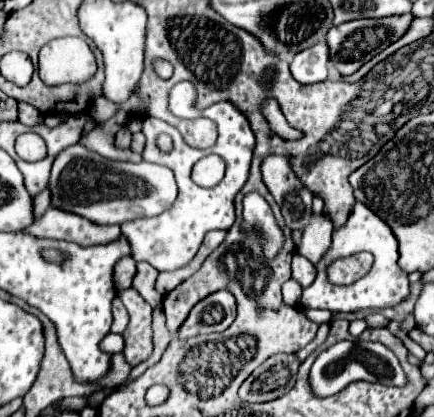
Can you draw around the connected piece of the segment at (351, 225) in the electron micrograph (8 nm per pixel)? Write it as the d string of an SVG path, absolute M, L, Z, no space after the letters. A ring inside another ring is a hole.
M355 203L349 219L345 221L345 225L341 225L339 229L333 231L333 243L329 247L329 251L321 257L321 261L315 265L317 267L317 279L313 281L313 285L309 285L307 289L303 289L303 297L301 297L301 305L303 307L311 307L311 309L329 309L333 313L343 311L343 313L357 313L363 309L385 309L385 307L395 307L399 303L403 303L409 297L409 275L399 267L399 243L397 237L393 235L391 227L379 219L369 207L365 207L363 203ZM359 251L369 251L373 253L375 261L371 271L361 277L359 281L355 281L353 285L333 285L327 281L327 265L330 265L337 257L345 257L345 255L353 255Z

